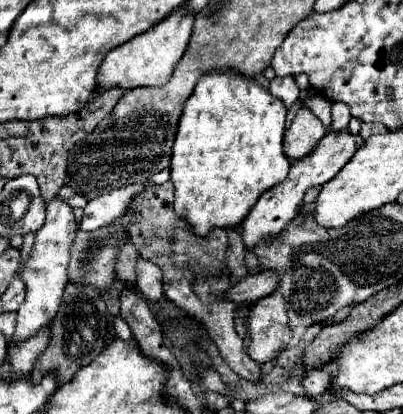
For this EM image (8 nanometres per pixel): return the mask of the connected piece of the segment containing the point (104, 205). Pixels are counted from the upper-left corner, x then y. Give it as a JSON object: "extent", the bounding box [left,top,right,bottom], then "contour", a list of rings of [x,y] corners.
{"extent":[80,183,144,231],"contour":[[[132,183],[120,189],[114,189],[106,195],[100,195],[92,201],[88,201],[88,205],[84,207],[84,217],[80,221],[80,229],[82,231],[94,231],[100,229],[104,225],[110,225],[112,221],[116,221],[118,217],[124,215],[126,205],[130,203],[132,195],[140,193],[144,189],[144,183]]]}

